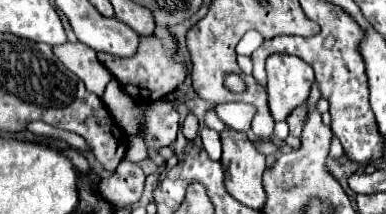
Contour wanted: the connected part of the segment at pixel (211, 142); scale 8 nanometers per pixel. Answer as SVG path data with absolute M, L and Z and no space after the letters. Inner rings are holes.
M201 127L201 139L203 139L203 149L207 151L207 155L213 161L221 159L221 141L219 141L219 133L207 127Z

